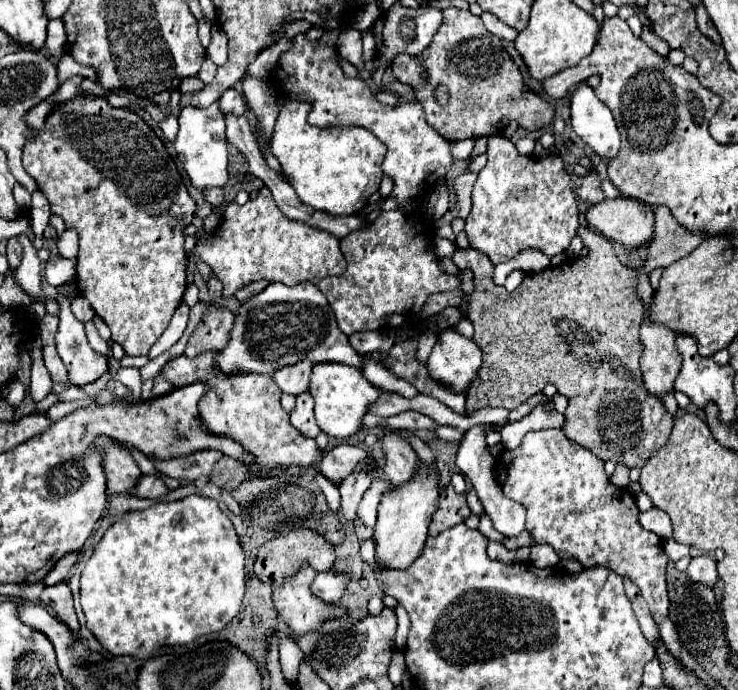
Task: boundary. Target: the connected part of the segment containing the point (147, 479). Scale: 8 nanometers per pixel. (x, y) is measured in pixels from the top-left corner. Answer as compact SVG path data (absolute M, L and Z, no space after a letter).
M143 475L133 491L133 495L149 497L149 499L159 499L167 493L169 493L169 487L159 477L153 477L153 475Z

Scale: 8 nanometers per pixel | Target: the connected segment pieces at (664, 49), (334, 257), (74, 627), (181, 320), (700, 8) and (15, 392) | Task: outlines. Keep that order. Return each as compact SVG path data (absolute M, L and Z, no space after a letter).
M643 27L643 35L641 35L641 39L657 53L657 55L661 55L661 57L667 57L667 53L669 53L669 47L667 47L667 43L665 41L661 41L653 31L649 31L649 29L645 29Z
M266 186L262 187L257 199L243 207L227 203L213 241L199 239L193 251L221 279L223 297L229 297L235 289L259 279L281 281L285 285L299 285L305 281L317 285L323 277L345 273L345 257L339 249L339 239L323 229L289 219L281 213Z
M67 583L45 587L41 593L41 601L45 605L51 605L53 611L57 613L57 619L61 619L73 631L73 635L77 635L77 639L81 639L79 621L73 611L73 595L71 595L71 589L67 587Z
M181 305L181 307L175 311L175 315L173 315L169 327L165 329L165 333L163 333L163 335L157 339L157 343L151 347L149 359L159 357L161 353L165 353L167 349L171 349L171 347L181 339L183 331L185 331L185 325L187 325L187 317L189 317L189 307L187 307L187 305Z
M703 3L697 5L695 11L697 11L697 27L701 29L701 33L707 35L711 41L717 43L717 39L721 39L721 37L719 37L719 31L713 27L713 21L709 19L709 15L707 15L707 11L705 11L705 5L703 5Z
M13 381L13 383L11 383L11 387L9 387L7 401L9 401L11 405L15 405L15 407L17 407L17 399L21 401L21 399L23 399L23 395L25 395L25 385L23 385L21 381Z

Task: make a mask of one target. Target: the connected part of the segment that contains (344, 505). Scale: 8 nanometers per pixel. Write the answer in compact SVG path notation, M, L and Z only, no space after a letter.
M363 463L353 475L349 475L341 485L341 511L343 517L347 521L355 521L357 519L357 507L361 503L361 495L365 495L365 491L369 489L369 483L373 481L373 477L377 477L377 471L371 463Z

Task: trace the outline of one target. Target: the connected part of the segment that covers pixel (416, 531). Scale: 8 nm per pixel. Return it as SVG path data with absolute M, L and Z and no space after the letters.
M421 465L421 471L417 471L409 483L401 487L393 487L383 497L383 501L379 503L379 517L377 517L375 533L373 533L375 559L379 567L405 569L413 565L417 555L421 555L421 547L425 547L431 517L437 511L437 503L439 503L437 483L439 483L437 471Z

